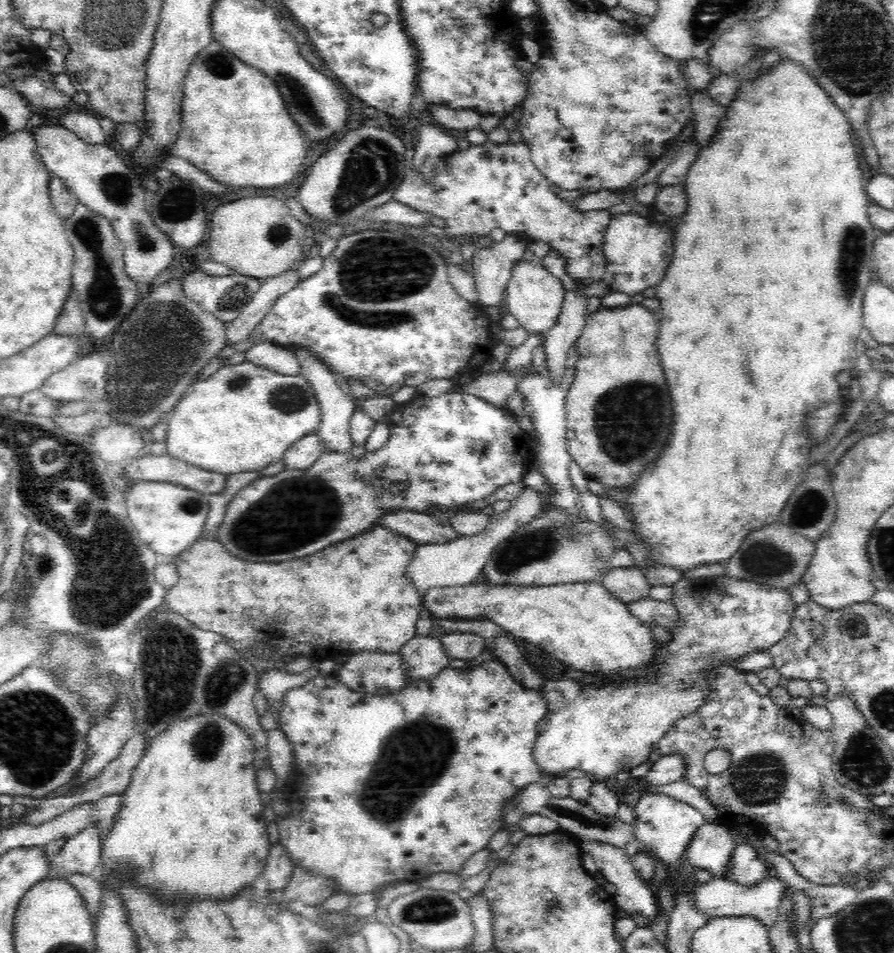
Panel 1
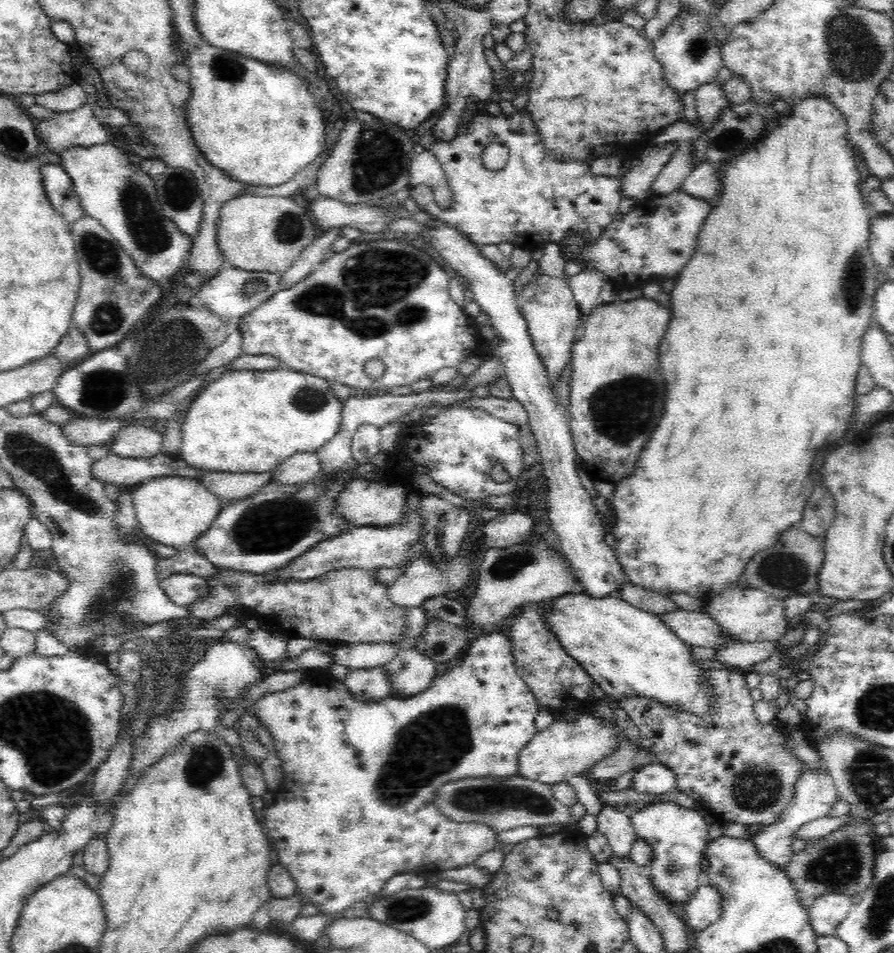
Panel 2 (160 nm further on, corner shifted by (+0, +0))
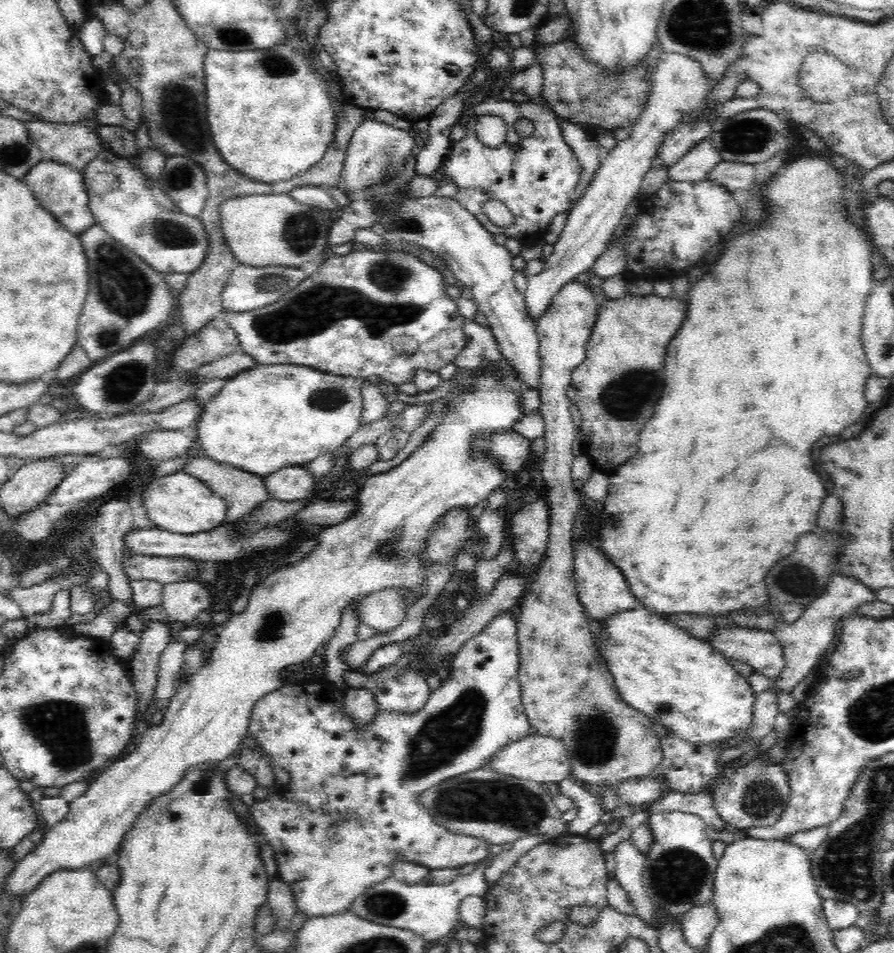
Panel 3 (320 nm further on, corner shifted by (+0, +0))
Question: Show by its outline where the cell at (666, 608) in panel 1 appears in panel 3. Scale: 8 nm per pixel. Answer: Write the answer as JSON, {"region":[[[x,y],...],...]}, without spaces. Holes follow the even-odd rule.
{"region":[[[720,627],[706,640],[729,659],[752,666],[754,672],[776,678],[785,667],[782,644],[773,631],[746,627]]]}

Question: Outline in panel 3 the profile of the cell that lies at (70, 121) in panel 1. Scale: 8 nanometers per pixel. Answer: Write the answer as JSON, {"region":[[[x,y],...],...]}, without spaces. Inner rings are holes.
{"region":[[[26,121],[27,133],[43,152],[44,158],[83,171],[86,164],[104,150],[98,130],[85,124],[56,124],[55,122]]]}

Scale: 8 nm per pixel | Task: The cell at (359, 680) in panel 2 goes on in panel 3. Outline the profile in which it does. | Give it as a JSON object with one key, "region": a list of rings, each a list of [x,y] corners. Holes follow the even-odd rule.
{"region":[[[350,687],[344,692],[343,711],[351,716],[351,720],[362,730],[362,726],[370,724],[379,712],[376,695],[365,688]]]}

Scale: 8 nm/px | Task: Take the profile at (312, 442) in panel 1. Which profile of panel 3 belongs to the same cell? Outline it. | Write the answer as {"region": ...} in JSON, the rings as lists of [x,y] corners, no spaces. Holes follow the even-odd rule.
{"region":[[[288,466],[264,477],[271,499],[288,502],[310,499],[315,492],[312,473],[304,466]]]}

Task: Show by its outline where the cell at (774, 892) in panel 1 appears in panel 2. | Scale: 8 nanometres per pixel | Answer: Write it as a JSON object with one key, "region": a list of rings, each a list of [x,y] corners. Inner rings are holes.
{"region":[[[700,886],[680,912],[688,931],[694,935],[714,925],[722,915],[722,902],[724,896],[715,886]]]}

